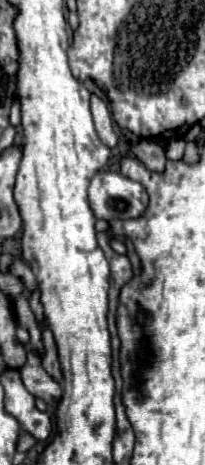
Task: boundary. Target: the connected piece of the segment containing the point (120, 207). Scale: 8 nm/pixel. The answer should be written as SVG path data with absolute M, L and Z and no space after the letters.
M98 172L88 188L90 204L96 218L138 218L148 206L148 194L142 184L118 174Z

